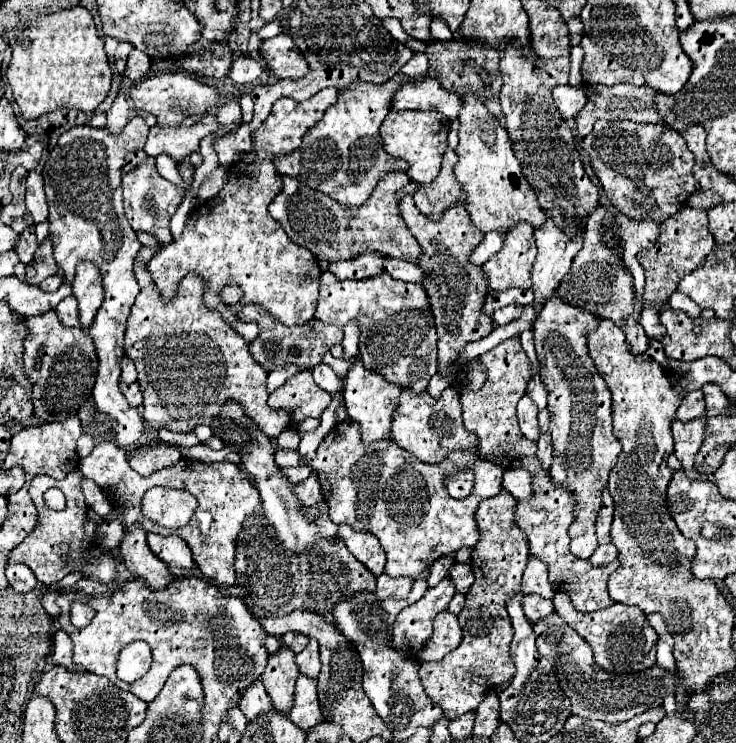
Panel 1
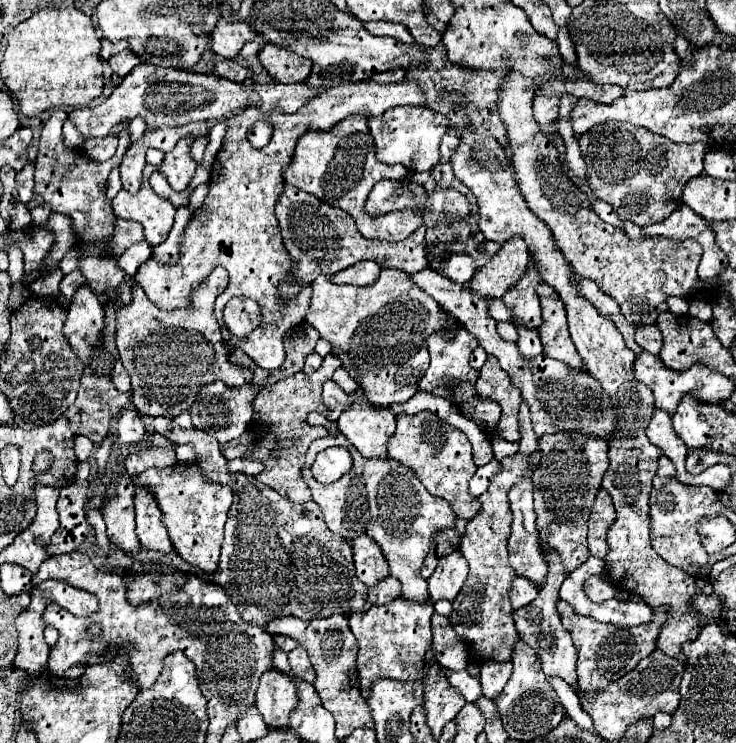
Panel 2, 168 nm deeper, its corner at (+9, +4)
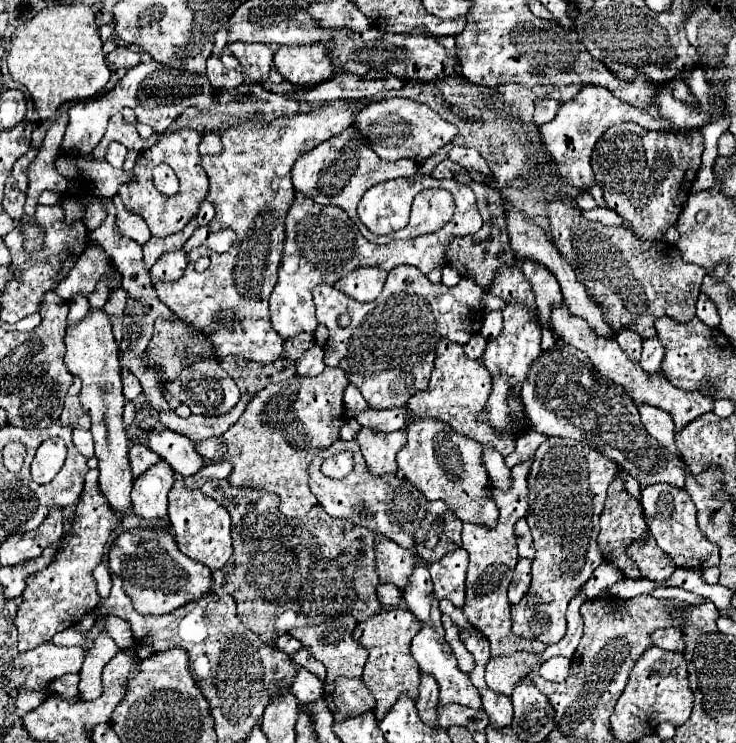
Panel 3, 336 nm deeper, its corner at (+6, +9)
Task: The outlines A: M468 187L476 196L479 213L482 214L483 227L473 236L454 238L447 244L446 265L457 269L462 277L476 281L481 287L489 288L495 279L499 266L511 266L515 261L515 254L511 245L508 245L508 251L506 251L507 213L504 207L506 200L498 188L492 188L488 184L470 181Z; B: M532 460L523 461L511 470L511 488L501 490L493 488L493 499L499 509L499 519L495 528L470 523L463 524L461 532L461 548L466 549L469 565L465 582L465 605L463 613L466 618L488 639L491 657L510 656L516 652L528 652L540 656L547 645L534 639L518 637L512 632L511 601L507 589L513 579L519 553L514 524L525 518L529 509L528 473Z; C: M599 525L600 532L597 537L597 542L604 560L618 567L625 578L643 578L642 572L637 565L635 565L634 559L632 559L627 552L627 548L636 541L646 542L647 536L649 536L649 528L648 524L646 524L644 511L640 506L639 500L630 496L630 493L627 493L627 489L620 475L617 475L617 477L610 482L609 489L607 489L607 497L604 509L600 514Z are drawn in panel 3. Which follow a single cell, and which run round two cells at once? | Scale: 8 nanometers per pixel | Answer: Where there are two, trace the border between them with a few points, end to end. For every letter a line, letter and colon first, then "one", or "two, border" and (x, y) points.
A: one
B: one
C: one

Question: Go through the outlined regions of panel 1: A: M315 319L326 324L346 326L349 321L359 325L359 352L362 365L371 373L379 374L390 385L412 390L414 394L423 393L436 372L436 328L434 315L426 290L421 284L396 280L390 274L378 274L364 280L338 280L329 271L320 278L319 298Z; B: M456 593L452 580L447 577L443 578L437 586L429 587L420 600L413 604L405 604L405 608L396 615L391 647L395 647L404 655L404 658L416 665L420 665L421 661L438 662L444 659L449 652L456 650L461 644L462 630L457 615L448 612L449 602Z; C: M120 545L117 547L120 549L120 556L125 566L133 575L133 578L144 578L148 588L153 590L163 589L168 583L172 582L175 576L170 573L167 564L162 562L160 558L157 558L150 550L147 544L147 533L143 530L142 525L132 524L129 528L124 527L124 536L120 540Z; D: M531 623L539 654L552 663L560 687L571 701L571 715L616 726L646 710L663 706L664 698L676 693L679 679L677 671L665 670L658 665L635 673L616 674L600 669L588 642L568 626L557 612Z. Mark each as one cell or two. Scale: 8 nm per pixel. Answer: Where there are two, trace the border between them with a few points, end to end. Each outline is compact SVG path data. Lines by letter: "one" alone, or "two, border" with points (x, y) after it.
A: one
B: two, border (447, 609), (435, 617), (432, 624), (432, 636), (420, 652), (420, 661)
C: one
D: one

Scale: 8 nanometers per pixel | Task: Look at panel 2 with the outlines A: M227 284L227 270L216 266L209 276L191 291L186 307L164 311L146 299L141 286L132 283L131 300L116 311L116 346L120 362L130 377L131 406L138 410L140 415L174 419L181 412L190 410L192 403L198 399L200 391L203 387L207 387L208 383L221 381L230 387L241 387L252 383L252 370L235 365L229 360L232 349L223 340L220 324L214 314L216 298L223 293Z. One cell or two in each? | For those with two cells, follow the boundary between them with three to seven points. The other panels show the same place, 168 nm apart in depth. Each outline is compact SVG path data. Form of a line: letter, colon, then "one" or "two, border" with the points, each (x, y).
A: one

